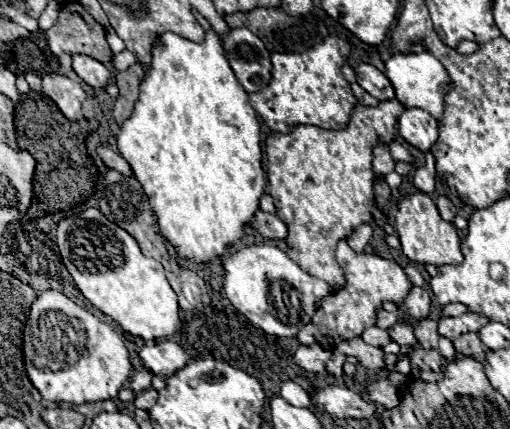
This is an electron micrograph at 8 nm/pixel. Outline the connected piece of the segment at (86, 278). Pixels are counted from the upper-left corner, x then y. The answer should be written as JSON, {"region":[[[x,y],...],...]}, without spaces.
{"region":[[[92,207],[62,219],[56,227],[56,243],[62,261],[82,295],[104,315],[112,317],[126,333],[144,341],[172,337],[178,331],[178,295],[170,287],[164,267],[144,257],[136,239],[108,221],[100,209]]]}

